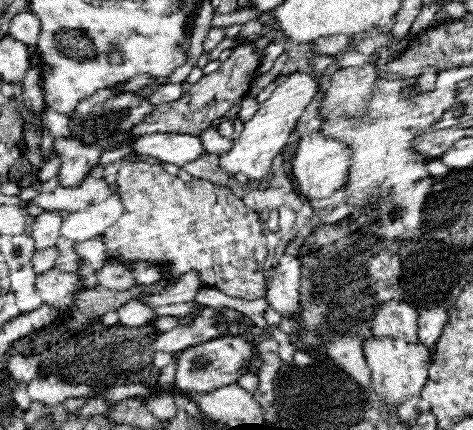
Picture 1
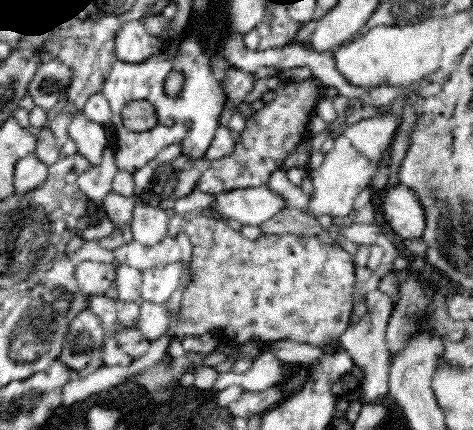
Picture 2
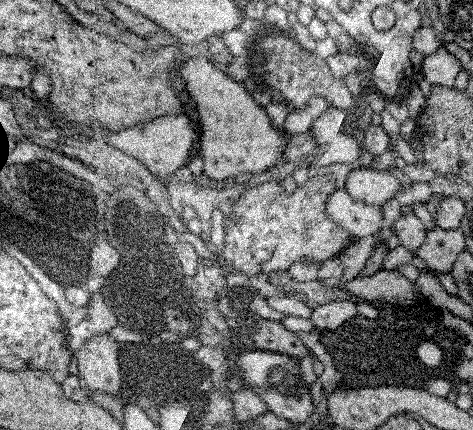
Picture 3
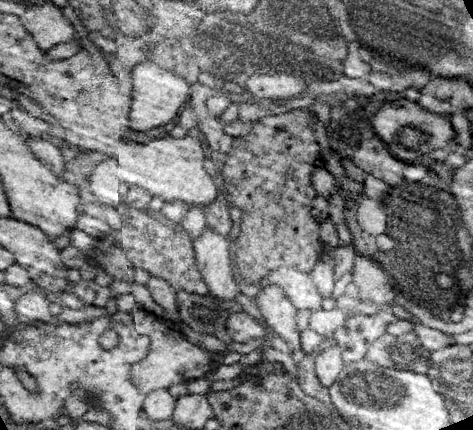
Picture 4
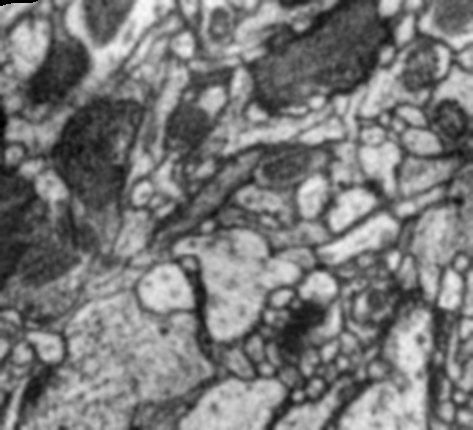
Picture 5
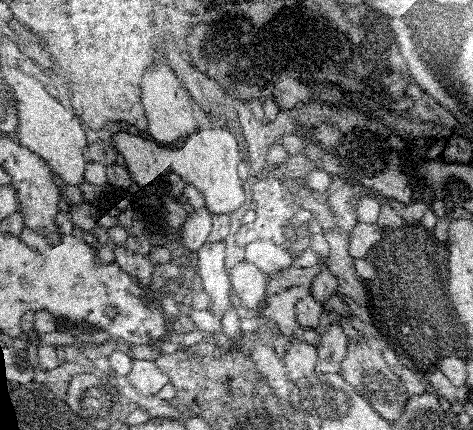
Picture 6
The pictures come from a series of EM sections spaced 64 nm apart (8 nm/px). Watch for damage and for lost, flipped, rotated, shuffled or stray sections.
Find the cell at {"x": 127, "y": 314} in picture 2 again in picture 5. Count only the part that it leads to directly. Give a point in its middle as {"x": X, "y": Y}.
{"x": 330, "y": 129}

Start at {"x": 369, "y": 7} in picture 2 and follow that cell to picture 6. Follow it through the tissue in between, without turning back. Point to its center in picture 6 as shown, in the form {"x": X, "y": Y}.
{"x": 40, "y": 199}

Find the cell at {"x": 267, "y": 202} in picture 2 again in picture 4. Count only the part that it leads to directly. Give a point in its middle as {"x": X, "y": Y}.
{"x": 212, "y": 253}

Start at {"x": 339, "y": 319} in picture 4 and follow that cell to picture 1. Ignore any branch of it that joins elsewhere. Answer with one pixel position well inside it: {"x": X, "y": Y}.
{"x": 47, "y": 223}

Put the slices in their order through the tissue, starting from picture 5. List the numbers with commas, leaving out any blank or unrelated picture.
5, 6, 3, 4, 1, 2

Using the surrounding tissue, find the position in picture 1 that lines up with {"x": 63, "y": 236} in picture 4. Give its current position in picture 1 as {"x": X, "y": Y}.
{"x": 270, "y": 25}

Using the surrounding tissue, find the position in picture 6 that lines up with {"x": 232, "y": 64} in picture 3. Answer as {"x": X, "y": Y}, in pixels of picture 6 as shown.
{"x": 116, "y": 169}

